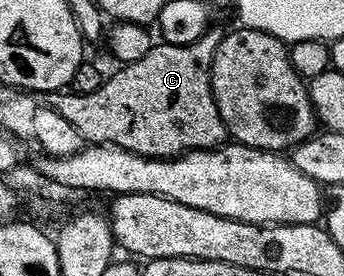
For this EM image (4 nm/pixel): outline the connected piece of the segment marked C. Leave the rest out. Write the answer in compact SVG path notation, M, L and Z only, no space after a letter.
M209 27L200 40L192 44L157 43L144 57L125 63L113 76L105 79L94 94L85 96L50 92L46 96L47 107L58 110L88 144L114 144L139 156L181 156L183 152L197 152L203 148L219 148L225 143L226 129L218 114L218 106L212 97L212 56L220 45L221 29Z

